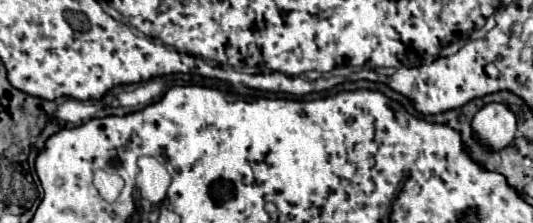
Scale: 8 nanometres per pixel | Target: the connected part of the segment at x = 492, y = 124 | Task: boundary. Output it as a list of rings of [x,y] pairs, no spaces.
[[[490,102],[472,120],[472,128],[480,142],[500,150],[510,144],[516,134],[516,116],[506,108],[506,104]]]

